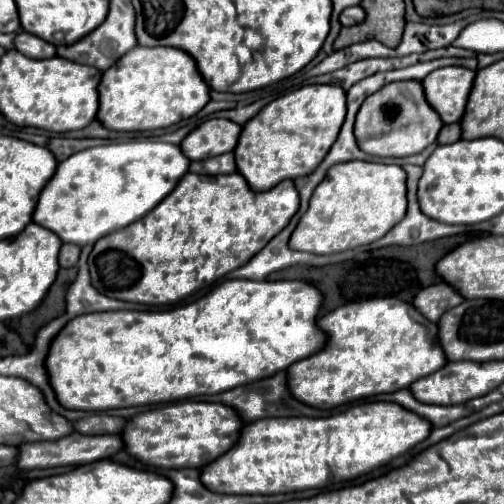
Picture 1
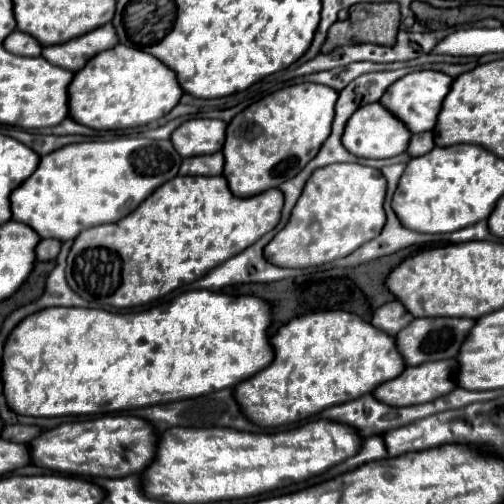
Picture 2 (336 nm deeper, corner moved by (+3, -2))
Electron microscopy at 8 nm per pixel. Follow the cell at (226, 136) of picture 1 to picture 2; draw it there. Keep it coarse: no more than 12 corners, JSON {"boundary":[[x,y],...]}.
{"boundary":[[191,119],[173,131],[183,157],[221,151],[219,119]]}

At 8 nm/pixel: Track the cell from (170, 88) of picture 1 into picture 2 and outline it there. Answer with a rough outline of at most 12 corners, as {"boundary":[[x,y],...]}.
{"boundary":[[117,43],[69,83],[69,117],[139,127],[179,103],[157,57]]}

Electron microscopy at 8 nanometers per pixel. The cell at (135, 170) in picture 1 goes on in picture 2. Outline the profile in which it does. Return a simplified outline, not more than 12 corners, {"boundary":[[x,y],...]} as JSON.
{"boundary":[[173,143],[65,145],[11,195],[47,239],[117,223],[179,173]]}

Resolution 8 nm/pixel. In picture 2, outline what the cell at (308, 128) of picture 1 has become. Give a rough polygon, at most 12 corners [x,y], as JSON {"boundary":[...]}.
{"boundary":[[297,83],[235,115],[225,179],[251,197],[297,175],[337,91]]}

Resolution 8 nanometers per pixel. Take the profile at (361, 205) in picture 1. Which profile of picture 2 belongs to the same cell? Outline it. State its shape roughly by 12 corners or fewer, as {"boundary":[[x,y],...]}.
{"boundary":[[333,163],[265,245],[277,267],[347,257],[385,225],[381,171]]}

